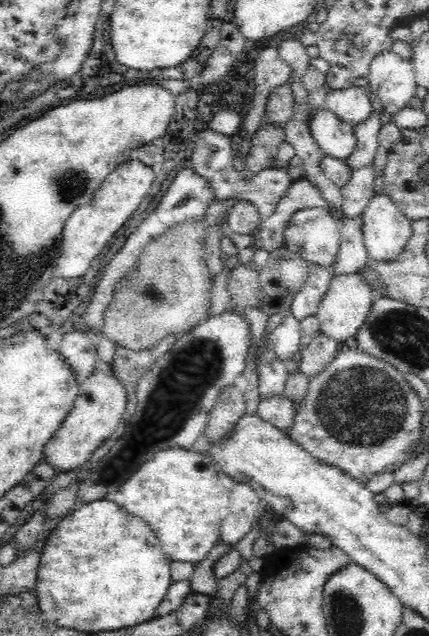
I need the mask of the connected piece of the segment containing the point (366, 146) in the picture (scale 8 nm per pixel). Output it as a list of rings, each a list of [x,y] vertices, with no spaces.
[[[373,109],[366,120],[359,122],[354,127],[355,136],[357,137],[356,150],[346,160],[352,170],[372,163],[380,146],[380,128],[383,126],[384,122],[382,122],[380,114]]]

